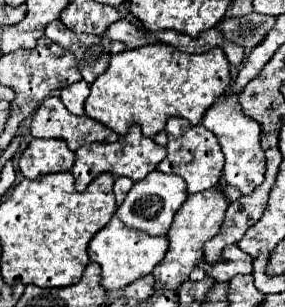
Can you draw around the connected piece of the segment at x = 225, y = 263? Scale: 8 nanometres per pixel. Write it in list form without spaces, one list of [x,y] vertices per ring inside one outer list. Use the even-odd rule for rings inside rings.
[[[226,245],[222,257],[214,265],[206,265],[206,261],[202,259],[198,267],[204,269],[204,273],[214,277],[216,281],[230,281],[234,275],[252,273],[252,257],[240,251],[238,245]]]

